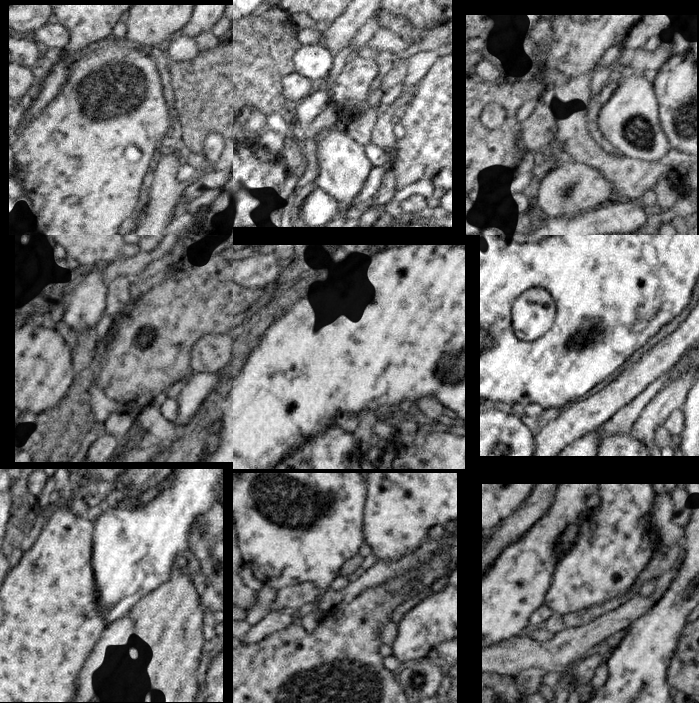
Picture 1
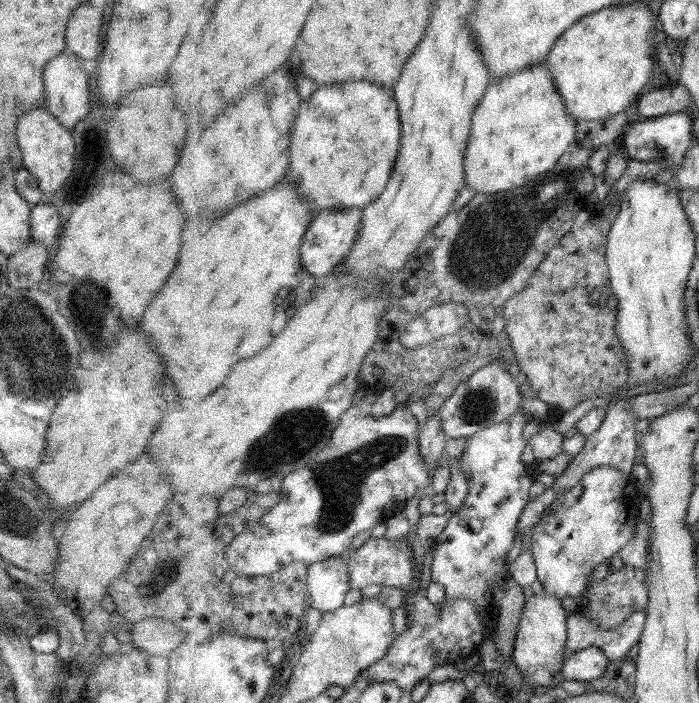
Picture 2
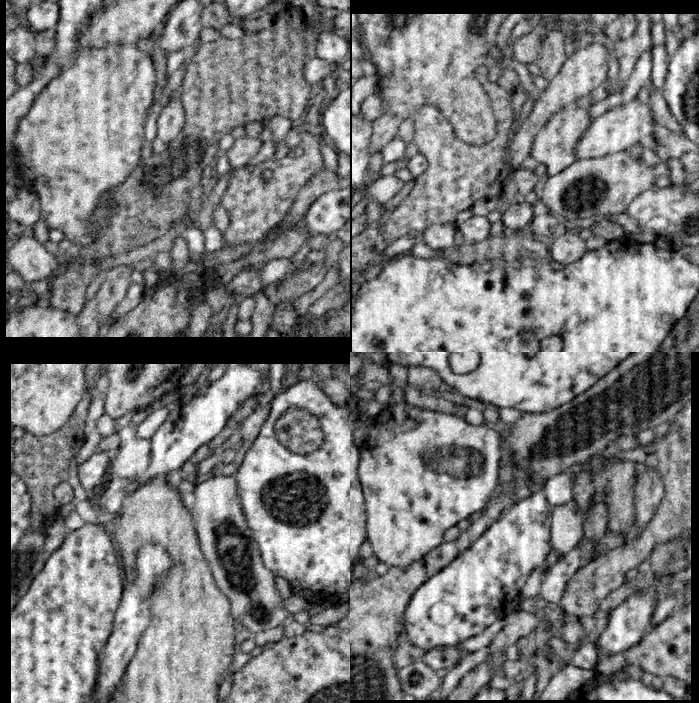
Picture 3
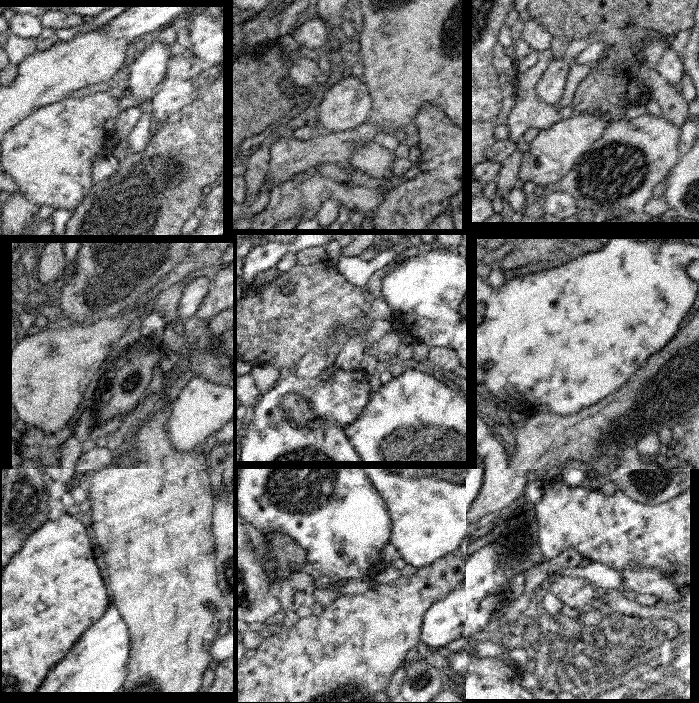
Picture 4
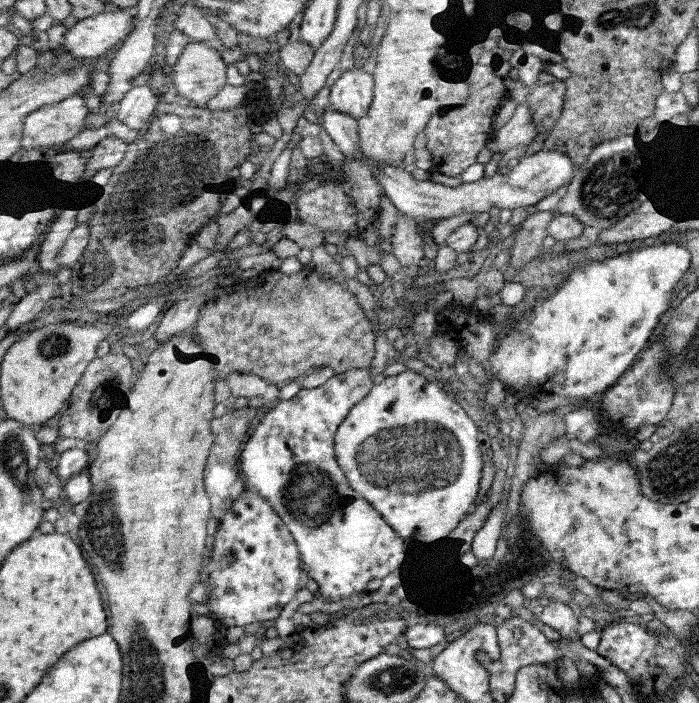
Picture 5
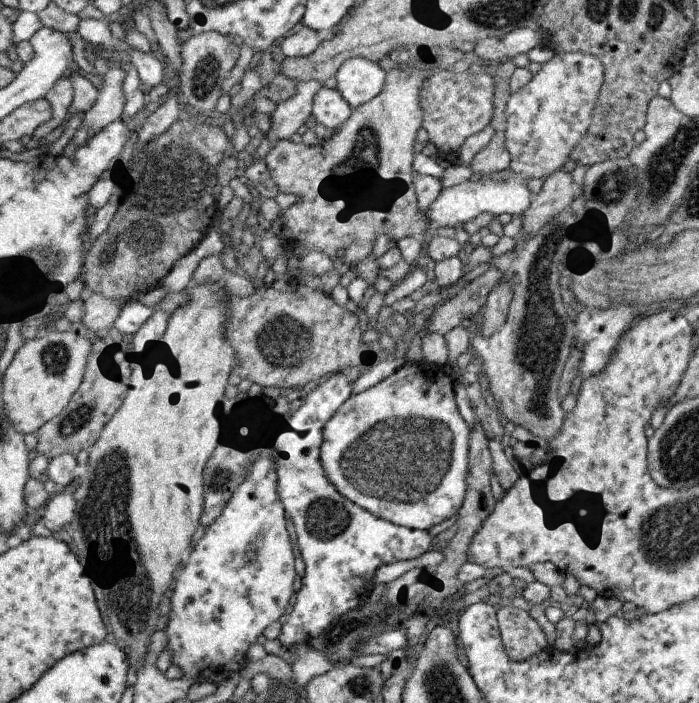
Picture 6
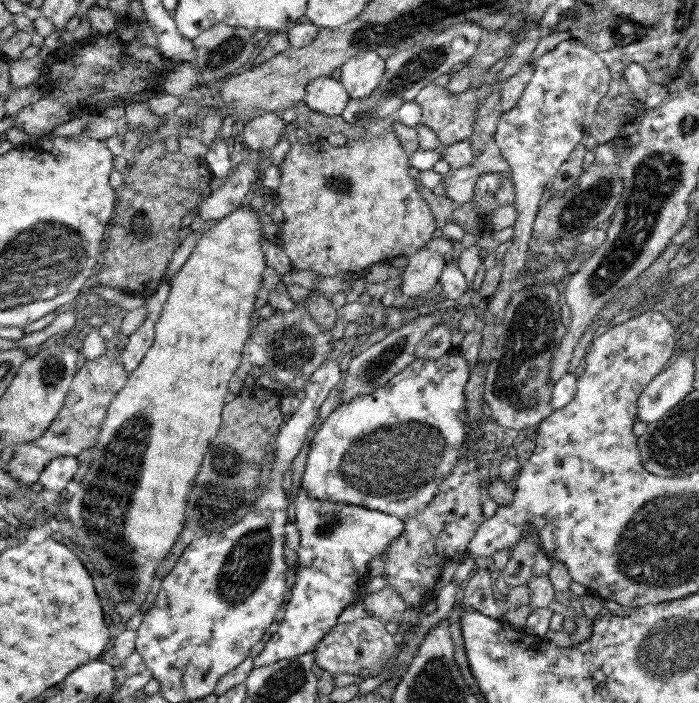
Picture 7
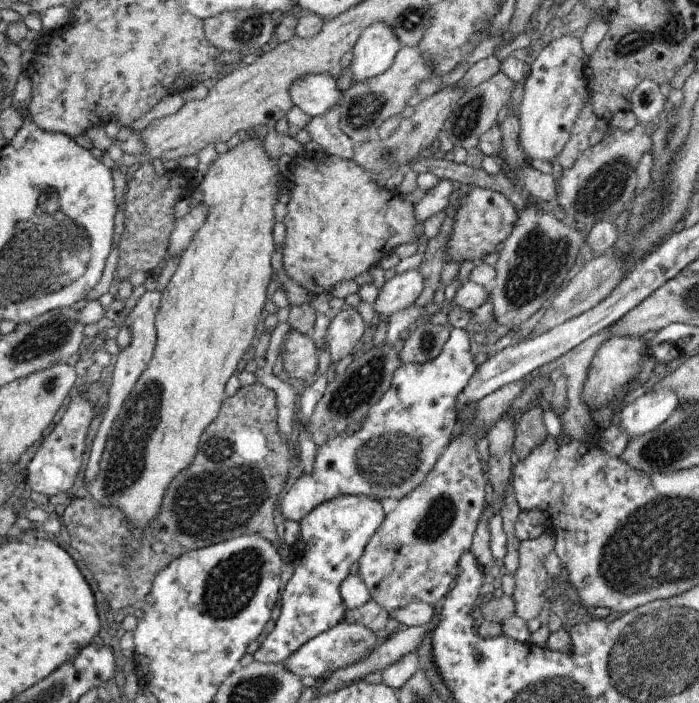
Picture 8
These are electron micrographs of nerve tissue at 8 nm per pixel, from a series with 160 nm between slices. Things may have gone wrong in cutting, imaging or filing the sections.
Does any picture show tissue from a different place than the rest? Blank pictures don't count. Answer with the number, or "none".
2

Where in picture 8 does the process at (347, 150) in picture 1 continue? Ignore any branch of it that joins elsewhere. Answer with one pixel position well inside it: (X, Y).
(375, 49)

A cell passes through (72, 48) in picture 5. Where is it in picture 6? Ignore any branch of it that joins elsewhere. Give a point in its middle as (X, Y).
(52, 51)

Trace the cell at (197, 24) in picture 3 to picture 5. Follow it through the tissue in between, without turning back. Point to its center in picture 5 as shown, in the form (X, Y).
(134, 110)

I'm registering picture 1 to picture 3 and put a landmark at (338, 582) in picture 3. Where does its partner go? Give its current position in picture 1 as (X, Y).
(318, 573)

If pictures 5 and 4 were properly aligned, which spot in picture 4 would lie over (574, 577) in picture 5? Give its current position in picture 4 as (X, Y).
(564, 573)

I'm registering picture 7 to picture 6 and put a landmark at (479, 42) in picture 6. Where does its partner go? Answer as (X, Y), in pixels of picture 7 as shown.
(479, 42)

